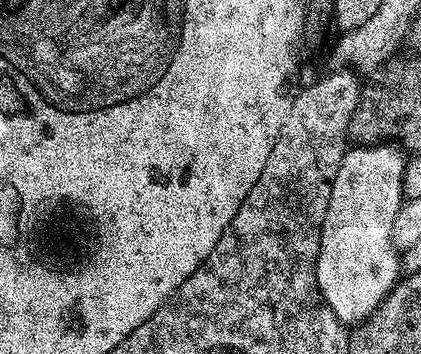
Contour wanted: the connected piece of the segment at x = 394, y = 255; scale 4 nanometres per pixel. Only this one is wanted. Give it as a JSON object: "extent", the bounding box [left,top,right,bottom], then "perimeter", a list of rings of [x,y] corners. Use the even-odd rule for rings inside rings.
{"extent":[315,143,405,327],"perimeter":[[[387,143],[382,145],[355,145],[348,148],[347,154],[341,159],[341,167],[331,181],[331,198],[327,204],[327,211],[323,214],[323,230],[319,236],[319,258],[315,260],[315,278],[319,284],[319,295],[323,304],[328,305],[333,315],[347,327],[355,327],[367,320],[378,308],[391,290],[395,288],[401,277],[401,257],[397,252],[393,238],[395,236],[395,220],[399,209],[405,200],[403,196],[403,166],[405,161],[395,161],[395,153],[391,153],[391,161],[387,161]]]}

